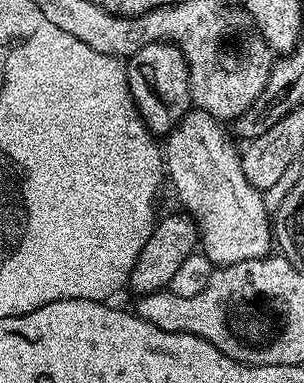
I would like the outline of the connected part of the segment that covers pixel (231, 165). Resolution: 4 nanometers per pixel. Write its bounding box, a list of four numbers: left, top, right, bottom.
[164,111,272,265]

